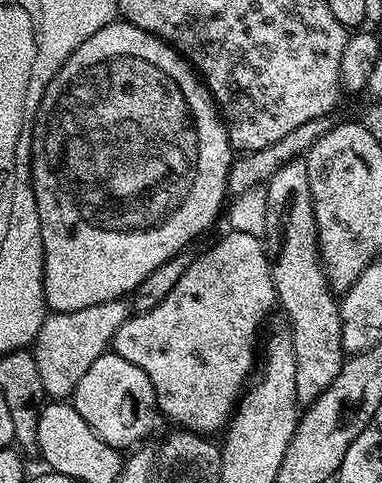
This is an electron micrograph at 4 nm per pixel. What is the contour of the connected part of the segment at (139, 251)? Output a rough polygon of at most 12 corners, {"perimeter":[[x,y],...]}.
{"perimeter":[[125,20],[48,84],[47,307],[126,298],[217,220],[232,147]]}

